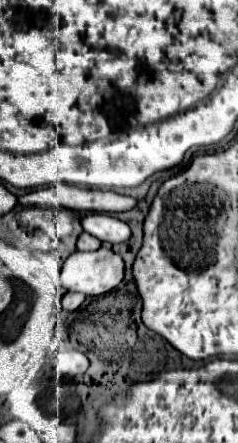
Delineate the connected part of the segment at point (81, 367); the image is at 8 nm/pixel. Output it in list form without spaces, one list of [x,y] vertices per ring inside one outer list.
[[[62,348],[54,358],[54,370],[60,376],[78,376],[88,370],[88,358],[78,350]]]

